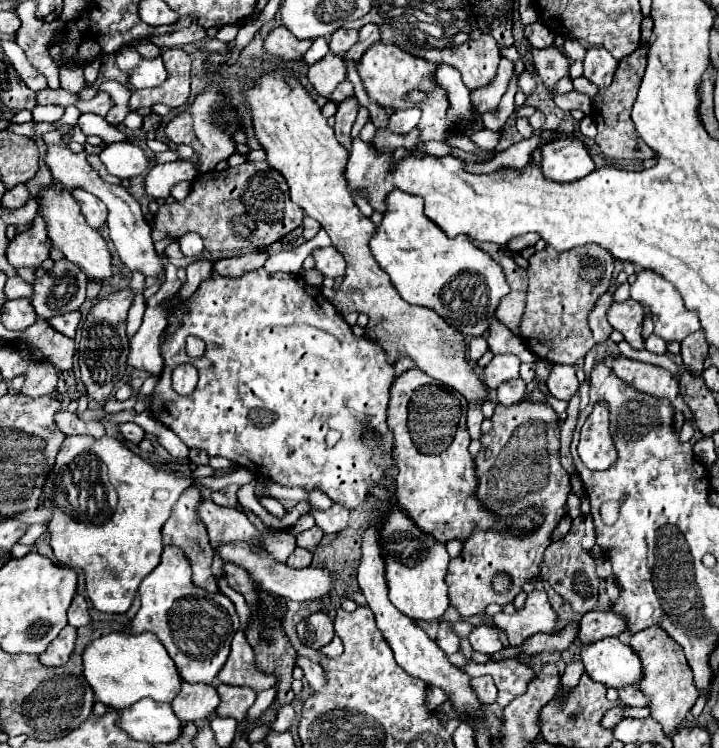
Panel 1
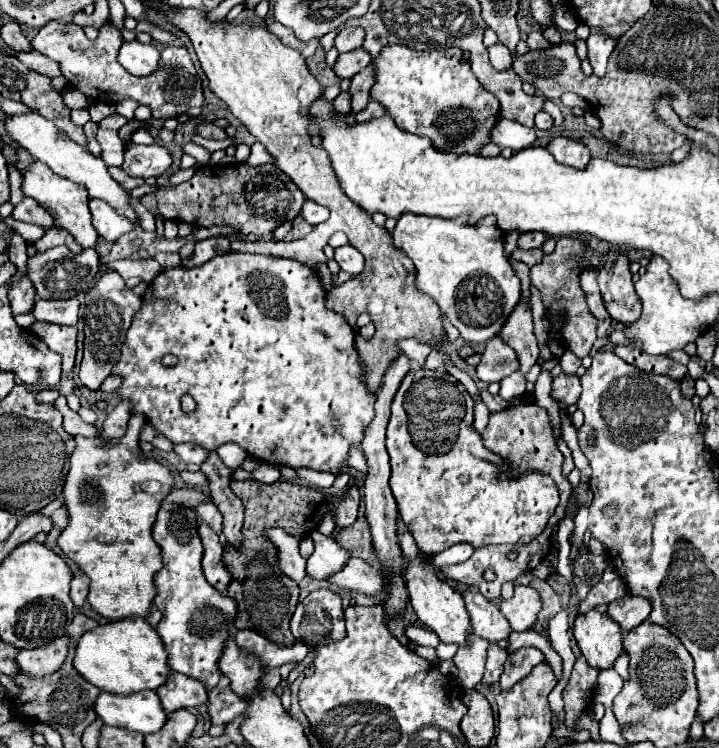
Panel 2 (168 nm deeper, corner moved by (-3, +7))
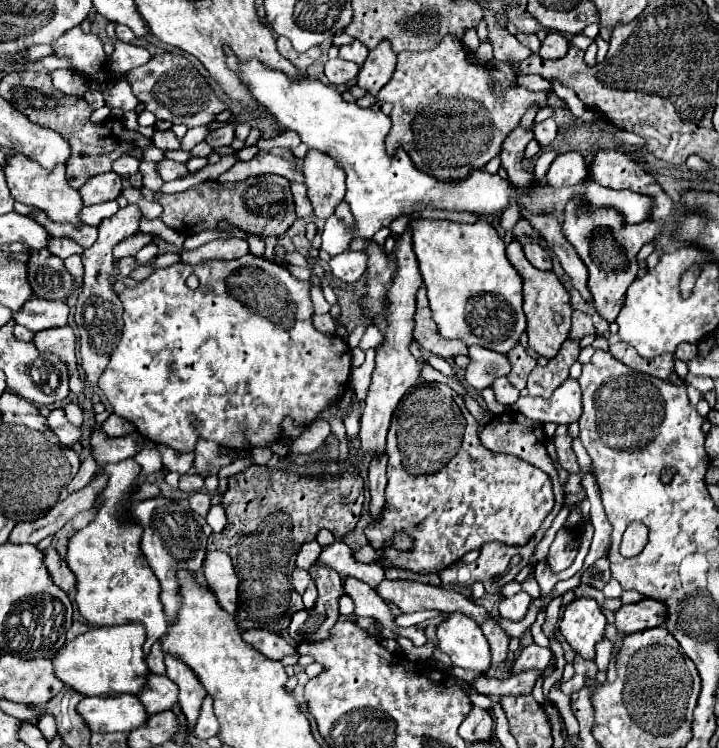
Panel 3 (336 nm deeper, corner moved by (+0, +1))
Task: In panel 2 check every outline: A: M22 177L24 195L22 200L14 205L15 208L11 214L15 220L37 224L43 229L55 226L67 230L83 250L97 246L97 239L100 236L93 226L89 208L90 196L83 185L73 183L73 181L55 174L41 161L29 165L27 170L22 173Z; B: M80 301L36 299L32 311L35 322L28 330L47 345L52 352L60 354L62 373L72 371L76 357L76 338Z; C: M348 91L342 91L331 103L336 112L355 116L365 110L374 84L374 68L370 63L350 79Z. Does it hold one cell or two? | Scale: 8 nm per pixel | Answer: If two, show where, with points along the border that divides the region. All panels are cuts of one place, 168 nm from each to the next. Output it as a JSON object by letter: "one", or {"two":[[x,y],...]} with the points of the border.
{"A":{"two":[[24,195],[34,199],[51,216],[54,225]]},"B":{"two":[[36,319],[61,325],[72,325],[74,327]]},"C":{"two":[[348,89],[350,94],[350,110],[348,115]]}}

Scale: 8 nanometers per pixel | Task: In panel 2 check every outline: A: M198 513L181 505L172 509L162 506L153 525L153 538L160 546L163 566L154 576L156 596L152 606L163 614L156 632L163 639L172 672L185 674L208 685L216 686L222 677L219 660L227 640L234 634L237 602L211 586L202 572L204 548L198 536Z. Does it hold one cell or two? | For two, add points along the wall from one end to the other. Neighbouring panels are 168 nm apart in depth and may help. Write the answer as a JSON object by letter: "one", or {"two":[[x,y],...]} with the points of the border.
{"A":"one"}

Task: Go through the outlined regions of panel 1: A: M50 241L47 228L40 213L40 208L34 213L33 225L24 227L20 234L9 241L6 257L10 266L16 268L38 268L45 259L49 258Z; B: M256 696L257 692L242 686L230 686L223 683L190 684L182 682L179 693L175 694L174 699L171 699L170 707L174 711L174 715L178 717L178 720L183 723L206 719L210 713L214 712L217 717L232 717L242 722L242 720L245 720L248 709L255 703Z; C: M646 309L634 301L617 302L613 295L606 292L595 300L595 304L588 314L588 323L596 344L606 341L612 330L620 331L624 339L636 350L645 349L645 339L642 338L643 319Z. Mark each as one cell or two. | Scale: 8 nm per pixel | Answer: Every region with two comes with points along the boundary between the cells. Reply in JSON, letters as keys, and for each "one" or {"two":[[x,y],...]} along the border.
{"A":"one","B":{"two":[[216,684],[218,704],[215,707],[215,711]]},"C":{"two":[[613,300],[605,312],[607,321],[613,328]]}}

